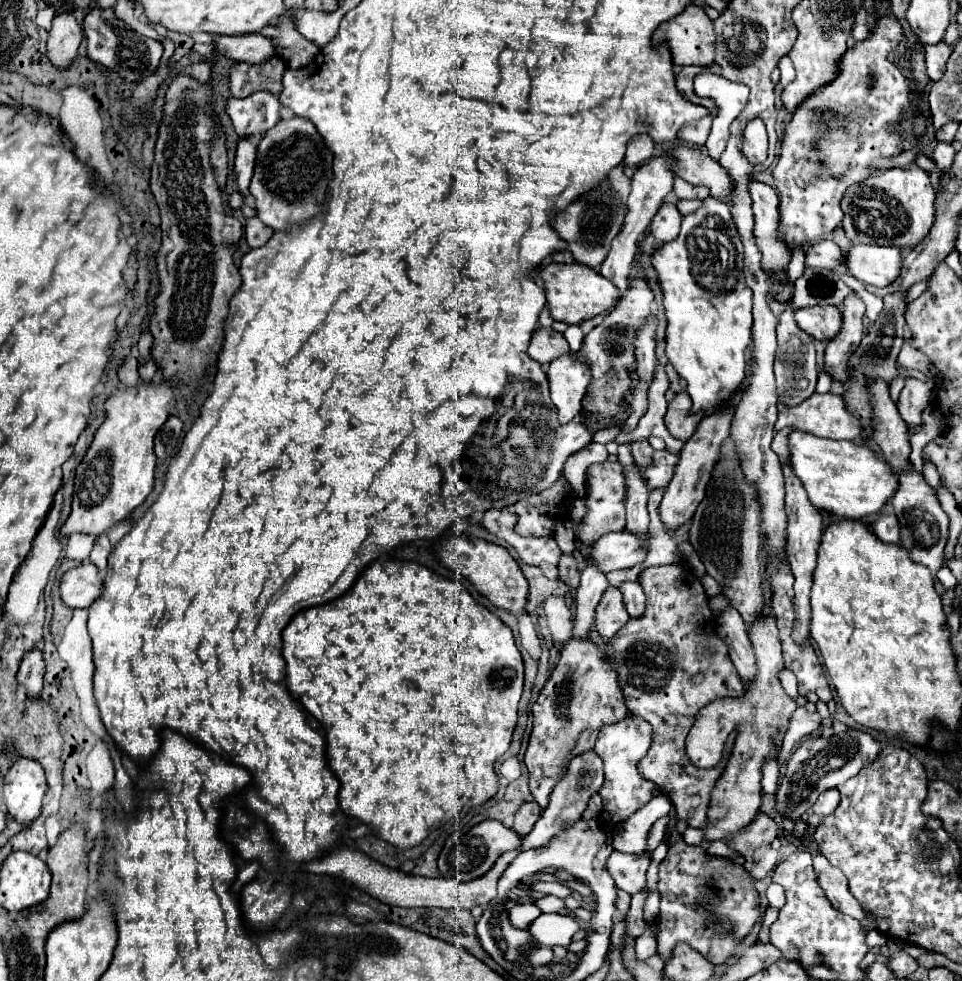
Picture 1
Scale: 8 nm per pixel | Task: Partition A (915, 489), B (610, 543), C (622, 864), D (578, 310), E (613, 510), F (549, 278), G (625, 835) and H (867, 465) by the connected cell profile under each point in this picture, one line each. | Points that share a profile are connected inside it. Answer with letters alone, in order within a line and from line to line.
A
B
C
D F
E
G
H

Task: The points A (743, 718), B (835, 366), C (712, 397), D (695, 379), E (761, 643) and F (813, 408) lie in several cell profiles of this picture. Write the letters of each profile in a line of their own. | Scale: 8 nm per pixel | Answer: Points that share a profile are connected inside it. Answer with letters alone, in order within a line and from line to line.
A E
B
C D
F

